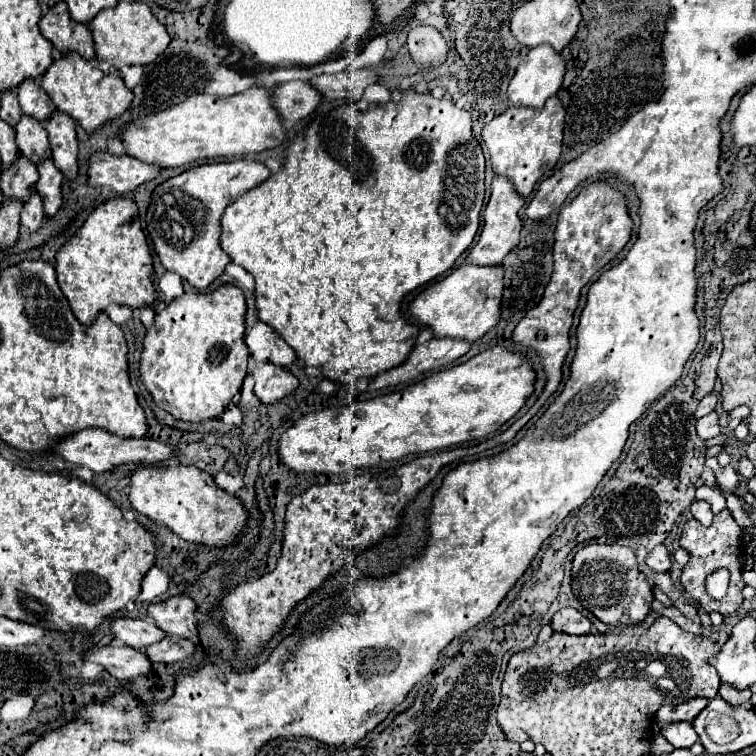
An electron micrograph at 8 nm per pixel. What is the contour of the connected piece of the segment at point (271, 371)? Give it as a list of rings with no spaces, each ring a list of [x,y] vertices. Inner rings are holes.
[[[271,362],[257,364],[251,376],[255,378],[255,394],[261,402],[277,402],[297,388],[297,378],[293,372]]]

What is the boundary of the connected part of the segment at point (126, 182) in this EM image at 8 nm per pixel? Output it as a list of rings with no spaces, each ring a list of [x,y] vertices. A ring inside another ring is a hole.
[[[95,152],[89,158],[89,170],[87,170],[87,182],[89,186],[107,186],[119,194],[131,192],[143,182],[153,180],[159,176],[159,168],[139,162],[137,158],[131,158],[127,154],[115,156],[109,152]]]

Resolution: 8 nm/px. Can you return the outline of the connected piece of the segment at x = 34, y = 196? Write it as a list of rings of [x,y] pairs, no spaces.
[[[31,188],[29,198],[25,200],[23,210],[21,210],[21,226],[27,228],[29,232],[35,232],[43,224],[43,218],[45,218],[45,210],[43,210],[41,198],[39,198],[37,190]]]

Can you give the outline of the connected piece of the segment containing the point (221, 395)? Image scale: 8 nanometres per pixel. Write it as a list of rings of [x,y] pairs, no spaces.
[[[223,284],[211,294],[203,294],[203,292],[183,294],[173,302],[169,302],[165,310],[155,314],[155,322],[153,326],[147,328],[143,338],[139,372],[143,384],[147,386],[159,408],[167,410],[175,418],[189,422],[219,418],[219,414],[229,406],[231,398],[239,392],[243,378],[247,376],[249,354],[233,354],[247,348],[247,344],[241,338],[241,316],[243,316],[243,332],[245,332],[245,310],[247,308],[245,308],[243,290],[235,284]]]

